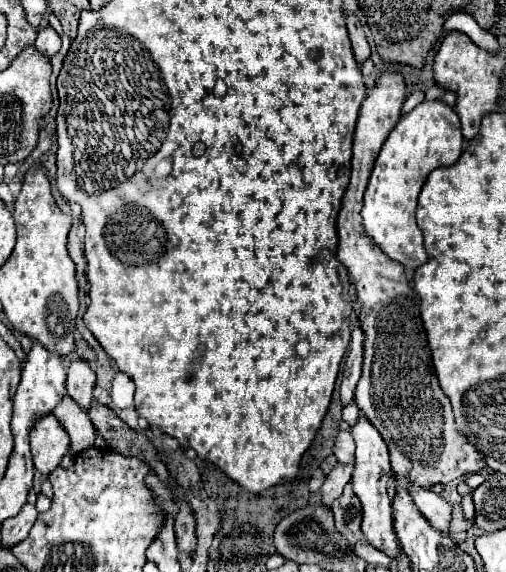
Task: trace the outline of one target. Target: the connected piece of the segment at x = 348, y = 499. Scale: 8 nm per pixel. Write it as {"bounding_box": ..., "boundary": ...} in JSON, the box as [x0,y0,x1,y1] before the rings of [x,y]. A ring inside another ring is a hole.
{"bounding_box":[330,483,364,547],"boundary":[[[348,483],[342,497],[336,499],[332,505],[330,505],[332,513],[334,513],[334,519],[336,519],[336,529],[348,539],[350,547],[354,547],[356,543],[364,541],[364,533],[360,529],[360,523],[362,523],[362,515],[360,515],[360,501],[358,497],[354,495],[352,491],[352,485]]]}

